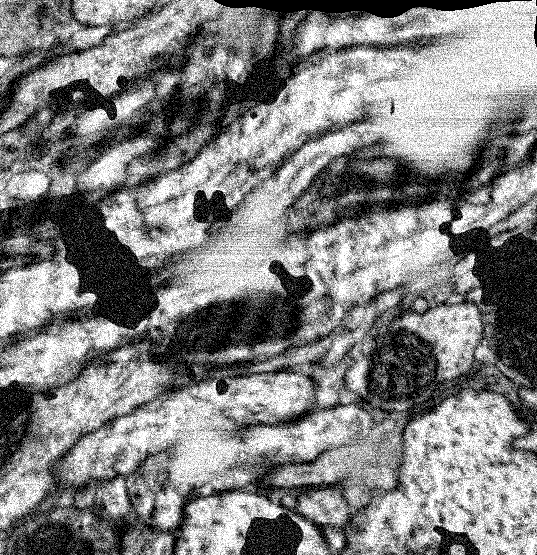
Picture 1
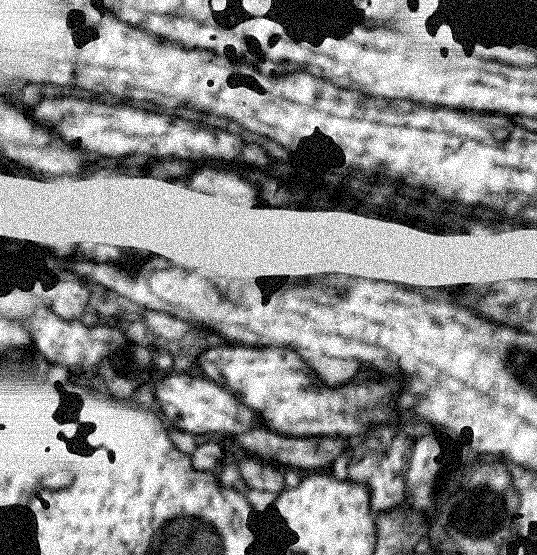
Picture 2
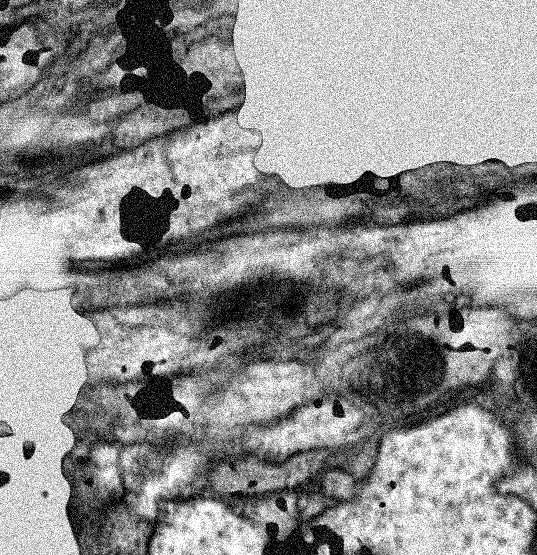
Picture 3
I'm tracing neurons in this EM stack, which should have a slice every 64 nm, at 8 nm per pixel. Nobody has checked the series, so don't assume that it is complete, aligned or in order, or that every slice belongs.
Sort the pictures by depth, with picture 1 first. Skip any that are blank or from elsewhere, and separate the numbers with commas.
1, 3, 2

